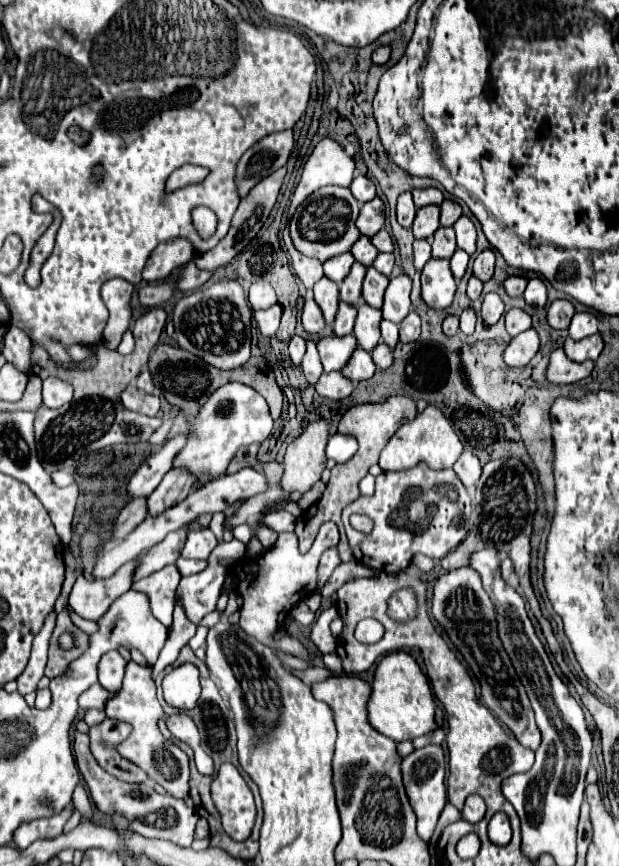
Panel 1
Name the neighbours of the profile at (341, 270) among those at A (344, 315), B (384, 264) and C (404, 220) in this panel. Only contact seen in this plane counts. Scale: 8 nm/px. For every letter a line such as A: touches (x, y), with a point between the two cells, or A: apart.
A: apart
B: apart
C: apart

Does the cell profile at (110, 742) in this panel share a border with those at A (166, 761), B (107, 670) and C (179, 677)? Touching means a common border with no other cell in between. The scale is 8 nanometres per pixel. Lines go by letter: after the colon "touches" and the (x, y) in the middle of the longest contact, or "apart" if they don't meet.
A: touches (124, 741)
B: apart
C: apart

